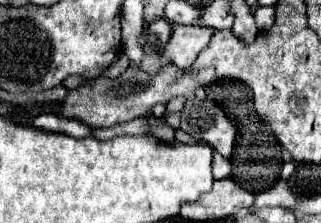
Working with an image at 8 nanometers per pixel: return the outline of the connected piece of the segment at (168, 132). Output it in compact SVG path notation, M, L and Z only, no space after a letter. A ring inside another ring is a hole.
M160 125L160 127L152 127L150 133L160 139L160 141L166 141L166 143L172 143L172 137L174 137L174 129L170 125Z

